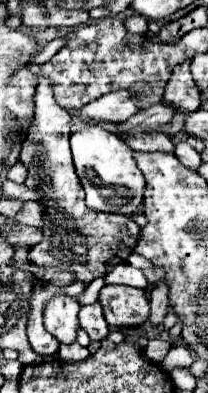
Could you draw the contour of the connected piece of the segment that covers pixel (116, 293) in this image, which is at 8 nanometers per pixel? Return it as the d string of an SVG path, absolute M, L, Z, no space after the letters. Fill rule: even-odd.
M106 284L100 292L100 304L110 326L140 326L150 314L146 290L132 286Z

